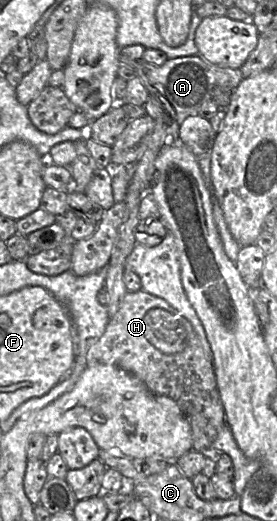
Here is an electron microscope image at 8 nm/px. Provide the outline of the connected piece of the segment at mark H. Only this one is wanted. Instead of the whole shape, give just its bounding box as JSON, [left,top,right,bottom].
[86,291,225,452]

